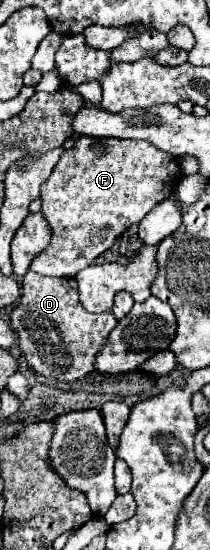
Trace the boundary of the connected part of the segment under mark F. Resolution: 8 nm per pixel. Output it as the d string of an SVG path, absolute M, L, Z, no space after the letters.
M77 138L71 150L65 150L49 176L41 186L43 214L51 228L51 242L31 262L31 270L43 276L75 276L87 268L99 254L109 250L125 230L137 226L145 214L169 198L181 178L179 160L151 142L145 140L119 140L119 138Z

